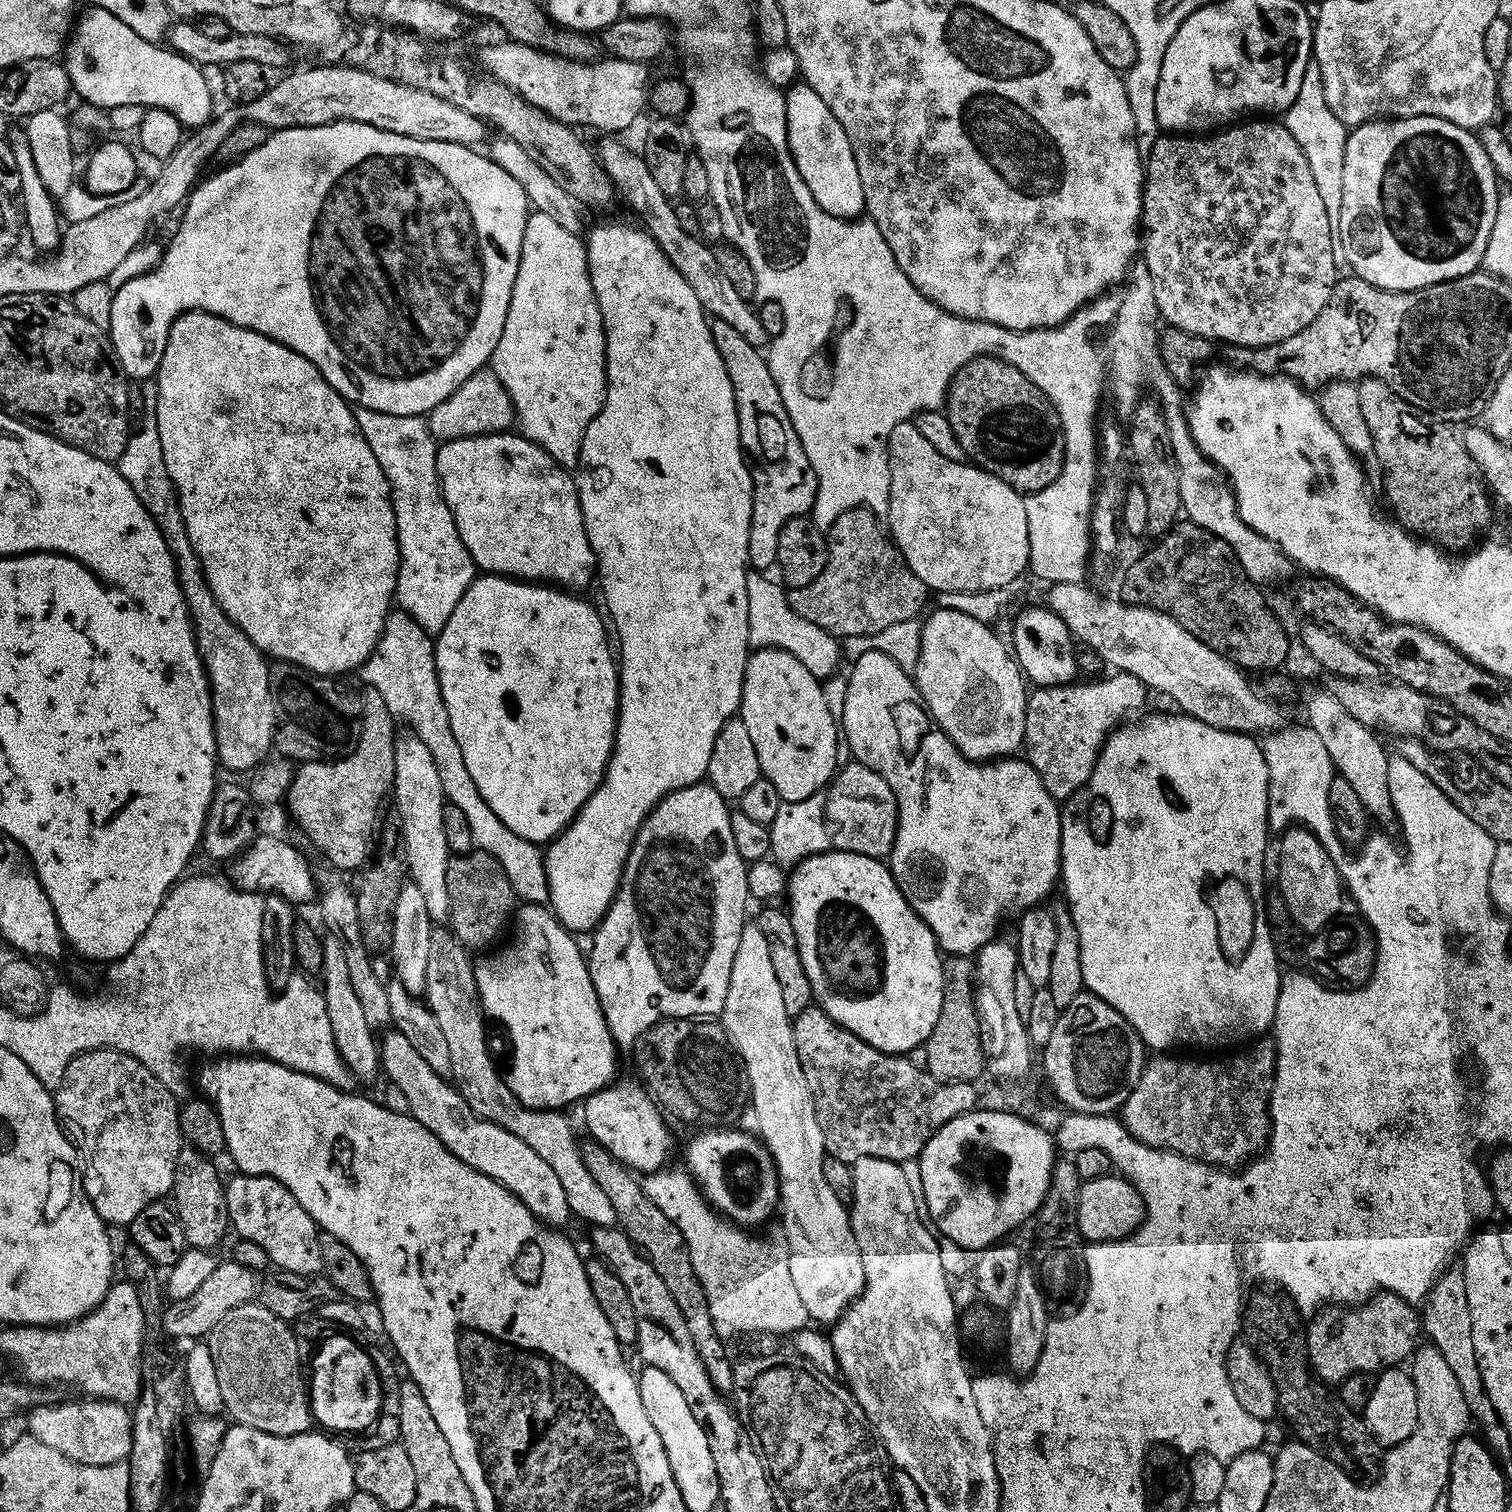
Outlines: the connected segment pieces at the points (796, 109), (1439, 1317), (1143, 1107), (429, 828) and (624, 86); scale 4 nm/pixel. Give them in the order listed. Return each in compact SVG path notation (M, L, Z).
M796 82L787 89L786 118L788 119L788 145L802 182L810 186L814 202L834 218L858 220L866 212L866 194L862 190L862 174L858 174L858 162L842 130L842 122L830 114L830 106L814 94L809 84Z
M1449 1270L1441 1276L1438 1283L1434 1286L1434 1290L1426 1301L1426 1305L1422 1310L1422 1328L1430 1339L1431 1347L1437 1348L1442 1356L1446 1358L1446 1362L1450 1365L1450 1370L1454 1370L1454 1374L1458 1377L1458 1384L1462 1386L1462 1394L1466 1394L1466 1402L1468 1409L1472 1412L1472 1419L1478 1425L1484 1427L1483 1439L1489 1448L1497 1457L1503 1458L1508 1452L1508 1440L1501 1422L1500 1415L1494 1410L1494 1402L1490 1402L1490 1398L1486 1394L1486 1386L1482 1378L1482 1370L1478 1366L1478 1353L1474 1350L1474 1325L1470 1318L1470 1298L1466 1294L1466 1276L1463 1271Z
M1264 1038L1248 1052L1248 1056L1240 1056L1233 1064L1199 1064L1196 1060L1179 1060L1176 1054L1160 1054L1149 1059L1144 1066L1144 1073L1130 1098L1123 1106L1122 1119L1129 1134L1138 1142L1142 1142L1151 1148L1161 1148L1167 1152L1176 1152L1179 1156L1185 1156L1191 1160L1201 1160L1203 1164L1213 1164L1216 1168L1236 1170L1241 1166L1257 1159L1267 1149L1272 1134L1272 1117L1270 1115L1270 1101L1272 1099L1272 1087L1276 1081L1276 1045L1271 1039Z
M414 734L401 735L396 742L396 757L394 766L396 767L396 783L394 785L394 800L396 804L400 823L402 825L402 839L404 841L404 851L406 853L406 868L410 873L411 883L422 890L426 898L426 910L430 910L430 918L433 922L444 922L448 919L450 910L450 890L446 890L446 870L450 853L446 842L446 830L442 830L442 814L444 813L445 799L442 790L442 778L438 778L438 766L434 766L434 758L426 746L417 739Z
M503 42L488 48L480 56L480 64L491 79L502 82L526 102L538 106L548 116L577 129L597 128L604 134L623 135L650 104L651 67L642 63L605 58L597 64L583 64L562 56L542 52L528 45Z

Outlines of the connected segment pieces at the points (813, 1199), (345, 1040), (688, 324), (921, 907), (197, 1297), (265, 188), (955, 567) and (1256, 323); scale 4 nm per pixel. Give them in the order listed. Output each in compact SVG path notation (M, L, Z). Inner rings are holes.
M749 922L744 925L742 930L742 942L738 942L738 954L734 958L734 970L730 974L730 994L726 998L726 1006L724 1007L724 1015L722 1017L722 1027L728 1033L729 1041L739 1059L742 1061L742 1067L746 1073L746 1079L750 1089L750 1108L754 1113L756 1111L756 1124L760 1127L758 1131L759 1139L763 1140L764 1145L770 1150L770 1154L776 1163L776 1169L780 1175L780 1207L779 1215L784 1215L784 1233L783 1239L788 1246L788 1257L790 1258L790 1275L794 1277L794 1287L798 1289L798 1294L802 1297L802 1303L806 1305L809 1321L820 1324L828 1324L827 1326L835 1326L842 1319L848 1307L854 1303L862 1293L866 1286L866 1266L862 1266L862 1250L858 1246L858 1238L852 1229L852 1218L850 1215L849 1205L843 1204L838 1200L837 1195L830 1190L829 1183L826 1182L825 1171L823 1164L826 1157L824 1151L824 1135L822 1134L822 1126L816 1117L816 1107L814 1106L814 1098L810 1094L810 1086L806 1082L806 1074L802 1070L802 1062L798 1058L798 1046L794 1042L794 1030L792 1025L793 1017L789 1016L786 1010L786 1001L782 999L782 986L778 986L778 973L774 970L774 961L770 959L770 946L766 943L766 938L762 935L759 923Z
M330 935L323 937L324 970L322 973L322 991L326 998L326 1010L330 1010L330 1026L334 1030L334 1042L338 1046L338 1054L342 1062L356 1076L357 1081L372 1080L381 1075L380 1046L377 1033L367 1025L366 1017L354 985L350 983L350 973L342 946L338 938Z
M608 224L608 225L606 225L606 226L605 226L605 228L596 228L596 229L594 229L594 230L593 230L593 232L592 232L592 233L590 233L590 232L591 232L591 231L589 231L589 232L588 232L588 233L587 233L587 236L586 236L586 249L587 249L587 251L588 251L588 269L589 269L589 270L590 270L590 278L591 278L591 279L592 279L592 285L593 285L593 286L594 286L594 294L595 294L595 295L596 295L596 301L597 301L597 302L598 302L598 306L599 306L599 307L600 307L600 309L601 309L601 310L602 310L602 322L603 322L603 323L604 323L604 333L605 333L605 334L606 334L606 362L607 362L607 363L608 363L608 393L607 393L607 394L606 394L606 402L605 402L605 403L604 403L604 408L603 408L603 410L602 410L602 411L600 411L600 413L599 413L599 414L598 414L598 418L594 418L594 422L593 422L593 423L592 423L592 425L590 425L590 427L589 427L589 428L588 428L588 429L587 429L587 430L586 430L586 438L585 438L585 439L584 439L584 441L583 441L583 442L582 442L582 450L581 450L581 451L580 451L580 467L579 467L579 469L578 469L578 487L579 487L579 490L580 490L580 505L581 505L581 506L582 506L582 518L583 518L583 519L584 519L584 521L585 521L585 522L586 522L586 534L587 534L587 535L588 535L588 537L589 537L589 538L590 538L590 546L591 546L591 547L592 547L592 549L594 549L594 551L595 551L595 552L596 552L596 563L597 563L597 565L598 565L598 588L599 588L599 584L600 584L600 588L601 588L601 590L602 590L602 591L604 591L604 600L605 600L605 602L606 602L606 603L608 603L608 612L609 612L609 613L608 613L608 612L607 612L607 615L608 615L608 616L609 616L609 617L610 617L610 620L611 620L611 616L610 616L610 615L612 615L612 620L613 620L613 622L614 622L614 623L616 623L616 632L617 632L617 634L618 634L618 635L620 635L620 648L619 648L619 644L618 644L618 667L619 667L619 670L620 670L620 720L619 720L619 721L618 721L618 722L617 722L617 723L616 723L616 748L615 748L615 749L614 749L614 751L613 751L613 752L612 752L612 760L611 760L611 761L610 761L610 763L608 763L608 773L607 773L607 774L605 774L605 776L604 776L604 781L602 781L602 783L600 783L600 788L599 788L599 789L598 789L598 791L597 791L597 792L596 792L596 793L595 793L595 794L593 794L593 796L592 796L592 797L590 797L590 799L588 799L588 801L587 801L587 802L586 802L586 806L585 806L585 807L584 807L584 808L583 808L583 810L581 810L581 811L580 811L580 812L579 812L579 813L578 813L578 814L577 814L577 816L576 816L576 818L575 818L575 820L573 820L573 822L572 822L572 825L571 825L571 826L569 826L569 828L567 828L567 829L566 829L566 831L565 831L565 832L564 832L564 833L563 833L563 834L561 834L561 835L560 835L560 836L558 836L558 837L556 837L556 839L555 839L555 840L553 840L553 841L552 841L552 843L551 843L551 844L549 844L549 845L547 845L547 848L546 848L546 855L545 855L545 858L544 858L544 865L545 865L545 866L546 866L546 874L547 874L547 875L548 875L548 881L549 881L549 882L550 882L550 908L551 908L551 911L553 911L553 912L555 912L555 914L556 914L556 917L557 917L557 918L559 918L559 919L560 919L560 922L561 922L561 924L563 924L563 925L564 925L564 927L565 927L565 928L567 928L567 929L568 929L568 931L569 931L569 932L571 932L571 933L573 933L573 934L581 934L581 933L580 933L580 932L588 932L588 931L589 931L589 932L588 932L588 933L591 933L591 932L592 932L592 931L593 931L593 930L595 930L595 929L597 929L597 928L599 928L599 927L600 927L600 923L601 923L601 922L602 922L602 921L603 921L603 920L604 920L604 915L606 915L606 913L607 913L607 912L608 912L608 911L609 911L609 910L610 910L610 906L611 906L611 905L612 905L612 903L613 903L613 902L614 902L614 898L615 898L615 897L616 897L616 896L617 896L617 894L619 894L619 893L620 893L620 883L621 883L621 882L622 882L622 874L623 874L623 873L624 873L624 867L625 867L625 866L626 866L626 862L627 862L627 861L628 861L628 859L629 859L629 858L630 858L630 850L631 850L631 849L632 849L632 843L633 843L633 842L635 842L635 840L636 840L636 835L637 835L637 834L638 834L638 833L640 833L640 827L642 827L642 826L643 826L643 825L644 825L644 823L645 823L645 821L647 821L647 820L648 820L648 816L649 816L649 814L651 814L651 812L653 812L653 811L654 811L654 810L655 810L655 809L656 809L656 808L657 808L657 806L658 806L658 805L659 805L659 804L661 804L661 803L662 803L662 802L663 802L663 801L664 801L664 800L665 800L665 798L667 798L667 796L669 796L669 795L670 795L670 794L674 794L674 793L675 793L675 792L677 792L677 791L678 791L678 790L682 790L682 789L683 789L683 788L689 788L689 787L690 787L690 786L694 786L694 785L695 785L695 784L698 784L698 783L701 783L701 781L703 781L703 780L704 780L704 779L705 779L705 777L707 777L707 775L708 775L708 771L709 771L709 770L710 770L710 757L711 757L711 756L712 756L712 755L714 755L714 742L715 742L715 741L716 741L716 739L717 739L717 738L718 738L718 734L722 734L722 730L723 730L723 729L724 729L724 727L725 727L725 726L726 726L726 722L730 722L730 721L731 721L731 720L733 720L733 718L734 718L734 717L735 717L735 716L736 716L736 715L737 715L737 713L739 713L739 710L740 710L740 703L741 703L741 702L742 702L742 694L743 694L743 693L744 693L744 679L745 679L745 678L746 678L746 670L747 670L747 669L748 669L748 658L749 658L749 655L750 655L750 649L751 649L751 648L752 648L752 643L751 643L751 642L750 642L750 594L746 594L746 586L747 586L747 585L748 585L748 573L749 573L749 571L750 571L750 565L749 565L749 562L748 562L748 547L749 547L749 546L750 546L750 530L751 530L751 529L752 529L752 511L753 511L753 510L754 510L754 498L753 498L753 497L752 497L752 493L753 493L753 491L752 491L752 469L751 469L751 467L750 467L750 464L749 464L749 461L748 461L748 460L747 460L747 459L746 459L746 453L745 453L745 451L744 451L744 444L743 444L743 443L742 443L742 442L741 442L741 440L740 440L740 423L739 423L739 422L738 422L738 410L737 410L737 409L736 409L736 391L735 391L735 390L734 390L734 386L733 386L733 385L732 385L732 383L731 383L731 382L730 382L730 374L726 374L726 362L722 362L722 354L718 354L718 346L714 346L714 338L713 338L713 337L712 337L712 325L711 325L711 323L710 323L710 317L709 317L709 315L708 315L708 313L707 313L707 312L705 312L705 310L704 310L704 307L703 307L703 306L702 306L702 302L698 302L698 298L697 298L697 297L696 297L696 296L695 296L695 294L694 294L694 290L690 290L690 286L689 286L689 284L688 284L688 283L687 283L687 282L686 282L686 278L682 278L682 274L678 274L678 270L674 270L674 266L673 266L673 265L672 265L672 263L671 263L671 262L670 262L670 258L666 258L666 254L665 254L665 253L664 253L664 252L663 252L663 251L662 251L662 250L661 250L661 249L660 249L660 247L659 247L659 246L658 246L658 242L657 242L657 241L656 241L656 240L655 240L655 238L653 238L653 236L651 236L651 235L650 235L650 234L649 234L649 233L648 233L648 232L647 232L647 230L645 230L645 229L644 229L644 228L643 228L643 227L640 227L640 226L637 226L637 228L631 228L631 226L630 226L630 225L628 225L628 224Z
M871 652L855 661L851 665L852 676L847 677L848 693L846 694L846 710L842 721L842 736L846 741L846 748L853 752L855 763L864 764L874 774L882 777L894 790L896 805L900 811L900 818L896 822L896 845L890 857L890 867L893 878L898 882L906 902L926 922L926 926L936 936L936 942L940 945L941 953L952 956L975 957L981 949L991 944L997 939L996 927L1000 924L1000 919L1007 912L1023 914L1033 908L1039 908L1045 902L1044 899L1051 894L1062 880L1062 865L1064 855L1062 854L1062 815L1061 805L1052 797L1050 790L1042 786L1042 778L1024 758L1005 758L995 762L988 762L981 766L979 763L967 760L961 752L957 750L950 738L941 728L936 727L927 707L924 698L920 694L916 681L909 673L894 662L894 658L886 658L886 654L881 652Z
M221 1262L218 1270L210 1274L209 1280L191 1298L182 1298L165 1307L164 1331L176 1340L203 1341L214 1330L214 1326L218 1326L218 1322L222 1322L222 1318L230 1314L230 1310L238 1310L253 1303L257 1296L257 1273L246 1270L246 1266L238 1266L234 1262Z
M349 120L338 122L337 124L318 126L317 128L287 128L285 132L272 132L268 137L268 141L258 150L254 150L254 154L250 154L244 160L239 160L234 165L221 167L219 169L221 172L217 176L210 177L209 180L201 179L196 187L192 189L186 201L186 207L182 212L184 221L181 222L180 229L177 230L176 237L172 240L172 245L166 248L163 253L159 266L145 276L134 278L126 286L115 289L116 297L112 307L110 335L114 350L124 368L125 376L132 382L148 380L151 376L153 379L159 373L160 363L163 362L166 354L170 330L177 318L185 316L187 312L208 312L211 316L217 316L234 326L262 334L266 338L270 338L274 342L278 342L282 346L302 354L302 358L306 358L310 362L314 362L314 366L318 366L322 378L326 378L326 382L330 382L330 386L337 394L343 396L349 404L356 408L374 410L378 414L427 417L438 406L442 406L442 402L450 399L466 381L474 378L474 374L485 371L491 365L494 350L498 350L498 342L502 342L502 334L506 330L506 318L510 314L510 302L514 298L514 286L518 282L518 270L522 262L522 242L524 241L530 215L530 205L526 198L526 190L522 190L522 186L518 186L518 182L514 178L510 178L510 174L506 174L506 170L502 170L502 166L495 164L487 155L479 156L476 152L479 151L462 144L422 142L414 138L402 138L402 134L390 134L386 130L378 130L374 126L366 126Z
M912 422L898 425L894 434L890 434L888 439L888 473L892 481L890 482L890 506L888 507L886 524L889 524L887 527L890 529L891 539L900 549L900 553L910 566L910 570L914 574L918 574L918 578L922 578L922 582L933 593L988 592L999 588L1011 588L1023 572L1025 574L1029 571L1031 548L1029 519L1026 516L1026 499L1021 493L1015 492L1006 482L1002 482L1002 478L985 472L984 469L975 467L971 463L959 464L958 462L950 462L950 458L942 458L942 454L938 454L938 450L934 450L934 446L930 446L930 442L926 442L926 438L922 438L922 434L918 434L916 425Z
M1240 122L1208 135L1164 134L1146 156L1142 264L1148 269L1152 279L1154 298L1158 302L1163 323L1191 336L1200 336L1203 340L1221 340L1224 346L1234 348L1265 348L1278 342L1286 342L1286 338L1294 338L1294 334L1302 334L1302 330L1306 330L1310 322L1314 322L1314 318L1322 314L1338 283L1338 248L1334 243L1334 229L1330 226L1330 214L1326 214L1324 198L1314 182L1310 162L1306 162L1306 154L1302 154L1302 146L1294 142L1294 134L1290 134L1290 130L1283 123L1256 123L1260 122Z

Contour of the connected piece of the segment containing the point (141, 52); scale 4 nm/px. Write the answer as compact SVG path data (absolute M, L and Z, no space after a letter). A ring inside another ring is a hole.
M89 7L87 11L81 20L79 17L62 56L62 63L70 74L72 91L77 97L81 96L79 99L83 103L105 110L122 106L138 106L145 110L161 108L178 117L180 123L188 130L199 130L213 119L212 92L204 85L205 73L197 65L159 43L144 40L134 34L134 30L130 30L126 22L110 14L110 10Z

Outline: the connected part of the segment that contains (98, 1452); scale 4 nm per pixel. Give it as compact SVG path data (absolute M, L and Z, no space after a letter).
M109 1400L83 1401L85 1404L59 1404L53 1402L43 1408L27 1413L27 1435L38 1442L46 1442L50 1450L58 1450L75 1464L109 1468L127 1461L134 1442L132 1412L125 1405L111 1404Z

